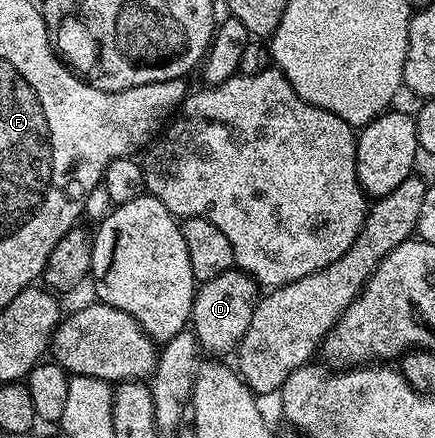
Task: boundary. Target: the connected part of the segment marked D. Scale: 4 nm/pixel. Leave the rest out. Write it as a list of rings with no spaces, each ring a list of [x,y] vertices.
[[[237,267],[228,269],[216,278],[201,281],[194,293],[194,305],[190,311],[190,324],[198,347],[203,353],[214,358],[225,357],[225,352],[233,353],[244,338],[252,322],[252,314],[260,299],[260,285],[246,272]]]

